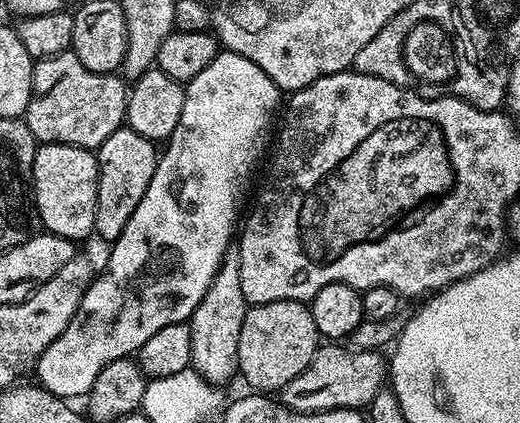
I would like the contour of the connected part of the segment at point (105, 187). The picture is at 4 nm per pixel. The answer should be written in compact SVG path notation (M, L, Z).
M121 126L97 149L99 161L99 180L97 181L97 213L95 214L94 234L106 241L114 241L121 237L121 229L129 225L129 217L133 217L133 209L141 205L141 197L145 197L145 189L149 189L149 181L153 181L153 173L159 164L160 152L155 151L156 144L152 140L141 137L132 127Z

